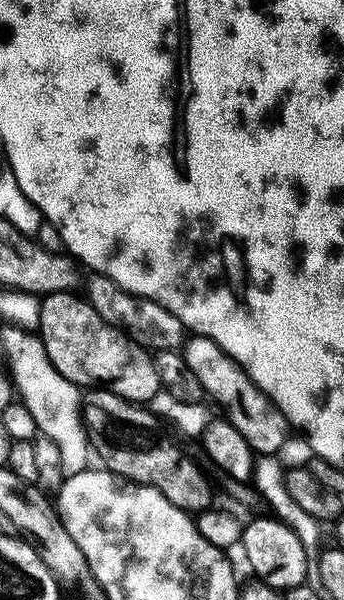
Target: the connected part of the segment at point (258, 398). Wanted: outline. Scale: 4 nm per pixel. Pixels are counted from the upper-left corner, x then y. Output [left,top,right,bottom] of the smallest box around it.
[182,334,290,455]

